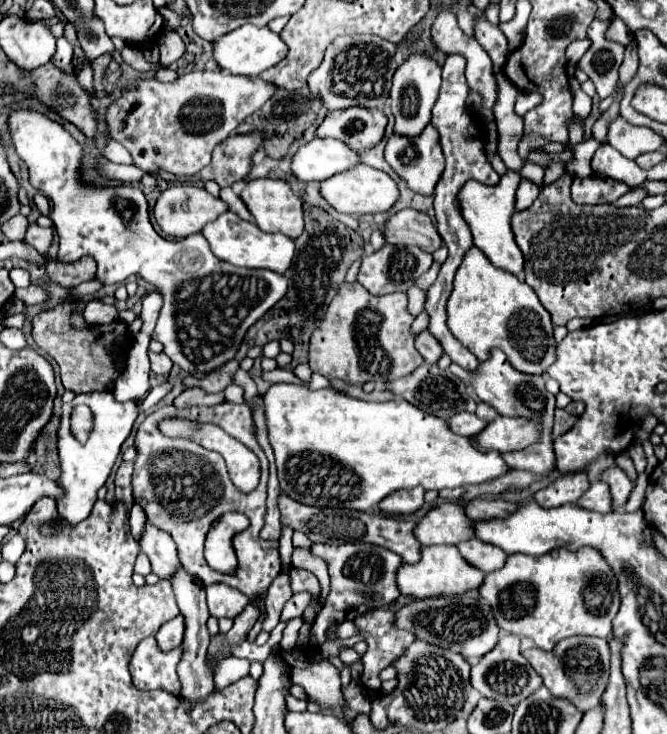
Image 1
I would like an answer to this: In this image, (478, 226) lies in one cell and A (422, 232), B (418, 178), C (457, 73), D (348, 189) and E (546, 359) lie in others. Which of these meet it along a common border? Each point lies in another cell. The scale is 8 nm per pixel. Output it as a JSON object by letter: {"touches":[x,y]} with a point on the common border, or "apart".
{"A":"apart","B":"apart","C":{"touches":[460,206]},"D":"apart","E":{"touches":[494,264]}}

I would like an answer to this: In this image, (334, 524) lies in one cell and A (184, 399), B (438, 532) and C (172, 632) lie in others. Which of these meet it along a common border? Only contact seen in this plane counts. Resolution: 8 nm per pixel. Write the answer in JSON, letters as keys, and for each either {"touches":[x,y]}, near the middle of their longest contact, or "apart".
{"A":"apart","B":{"touches":[415,536]},"C":"apart"}

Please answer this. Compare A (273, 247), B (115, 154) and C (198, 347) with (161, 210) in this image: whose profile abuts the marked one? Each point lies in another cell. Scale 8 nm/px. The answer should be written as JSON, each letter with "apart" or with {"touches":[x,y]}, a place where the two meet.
{"A":{"touches":[213,221]},"B":"apart","C":{"touches":[186,236]}}

